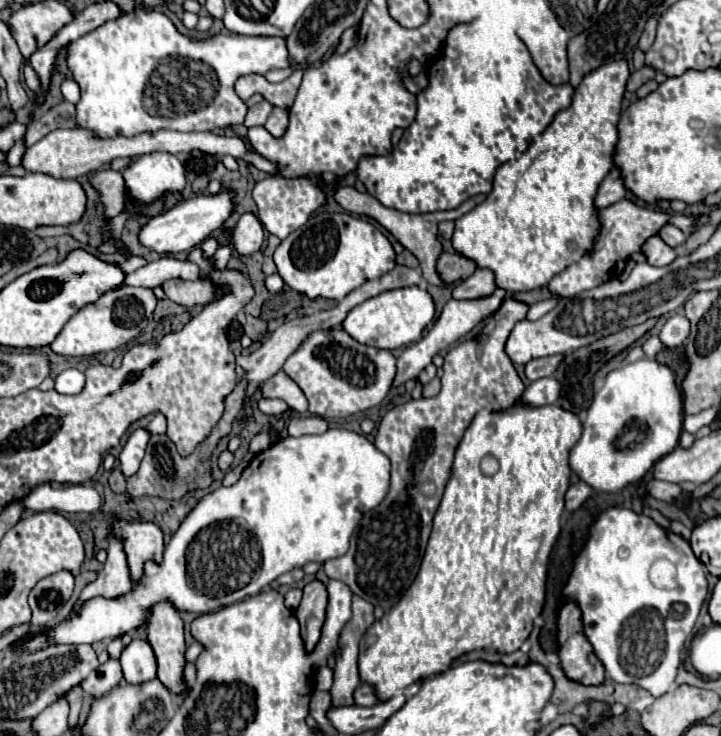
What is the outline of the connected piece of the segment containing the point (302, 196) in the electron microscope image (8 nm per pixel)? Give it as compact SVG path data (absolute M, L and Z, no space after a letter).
M266 177L264 181L258 181L252 197L258 205L258 217L264 229L278 239L286 239L292 231L296 231L308 217L326 201L326 191L316 187L310 179L306 177L296 177L296 179L284 179L284 177Z

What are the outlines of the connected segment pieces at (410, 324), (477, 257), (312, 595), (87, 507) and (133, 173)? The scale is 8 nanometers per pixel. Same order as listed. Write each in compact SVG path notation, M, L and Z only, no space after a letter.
M402 287L384 291L358 307L354 307L344 319L344 329L360 343L372 345L378 349L398 349L402 345L410 345L418 341L424 329L432 323L436 315L436 305L426 289L420 287Z
M626 59L600 65L584 75L574 91L570 107L558 111L546 131L532 141L526 153L514 163L504 163L492 183L492 191L472 211L456 219L452 245L458 253L474 259L478 267L488 267L496 273L496 285L510 291L532 291L544 287L554 275L562 273L570 263L576 263L592 249L594 237L600 229L594 195L602 179L614 167L612 153L618 141L616 123L620 117L620 103L626 91L630 67Z
M312 581L304 587L304 599L296 609L296 617L300 623L300 635L306 653L312 653L320 641L322 625L326 619L326 603L328 603L328 593L320 581Z
M42 483L34 487L24 499L30 511L58 511L58 513L96 513L100 511L100 495L90 485L64 485L52 487Z
M150 153L134 159L122 171L126 191L138 205L150 205L166 193L182 193L186 187L184 165L172 153Z

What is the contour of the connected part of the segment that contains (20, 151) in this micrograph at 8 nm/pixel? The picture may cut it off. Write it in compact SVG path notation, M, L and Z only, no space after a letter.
M22 139L22 141L18 141L18 143L8 151L6 163L12 165L12 167L20 165L20 163L22 163L22 157L24 157L24 151L26 151L26 145L24 145L24 139Z

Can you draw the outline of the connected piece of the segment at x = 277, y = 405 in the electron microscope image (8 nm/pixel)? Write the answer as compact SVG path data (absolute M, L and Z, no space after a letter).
M260 397L258 399L258 409L266 415L282 415L286 413L288 405L282 401L282 399L266 399L266 397Z

